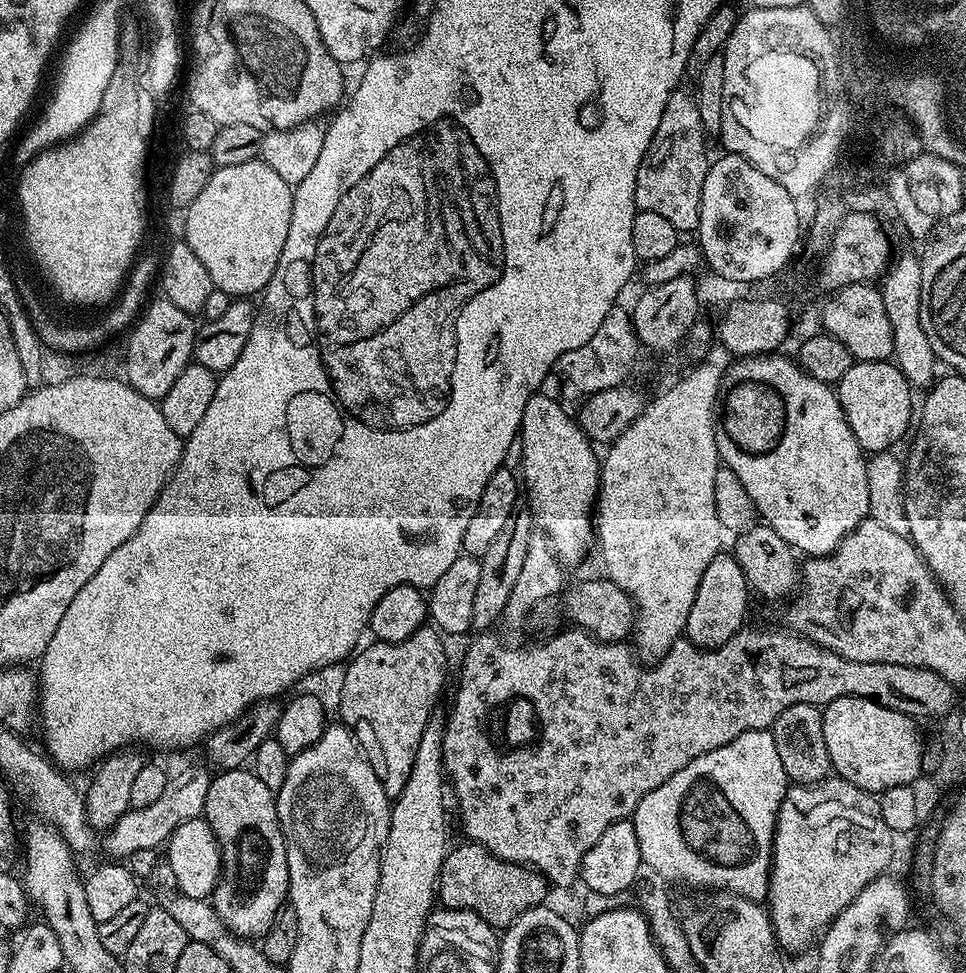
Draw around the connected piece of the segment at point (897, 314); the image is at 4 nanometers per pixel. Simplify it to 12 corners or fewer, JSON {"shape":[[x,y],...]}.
{"shape":[[917,253],[889,263],[879,281],[894,330],[894,363],[916,390],[938,379],[922,330]]}

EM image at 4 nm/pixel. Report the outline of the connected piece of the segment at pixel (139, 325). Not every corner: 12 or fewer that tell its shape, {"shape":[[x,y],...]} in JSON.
{"shape":[[154,300],[127,333],[123,375],[159,402],[193,363],[198,324]]}

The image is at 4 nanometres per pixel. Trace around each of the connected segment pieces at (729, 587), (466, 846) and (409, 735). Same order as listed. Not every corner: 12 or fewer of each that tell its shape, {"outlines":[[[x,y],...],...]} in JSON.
{"outlines":[[[722,550],[706,566],[684,636],[721,648],[745,627],[750,589]],[[463,842],[438,900],[503,930],[550,891],[542,873]],[[425,626],[361,647],[339,719],[390,798],[448,676]]]}

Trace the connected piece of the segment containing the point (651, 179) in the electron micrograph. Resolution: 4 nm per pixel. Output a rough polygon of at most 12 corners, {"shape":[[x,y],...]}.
{"shape":[[677,90],[634,198],[681,234],[700,226],[710,155],[695,95]]}

